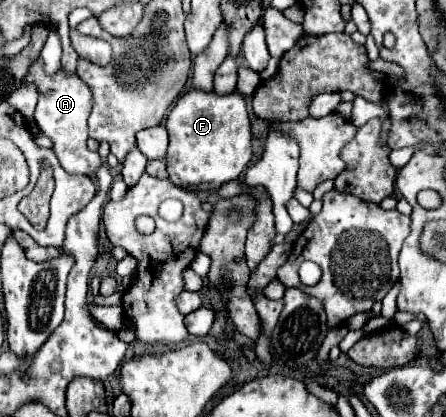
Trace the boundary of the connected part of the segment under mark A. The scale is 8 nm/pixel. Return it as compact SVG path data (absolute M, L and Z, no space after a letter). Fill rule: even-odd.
M38 59L36 65L32 65L32 71L28 71L26 83L38 83L40 87L40 109L36 109L36 127L52 139L52 151L56 153L60 165L68 173L78 175L96 175L96 171L102 167L102 157L98 153L88 151L88 115L92 105L92 91L88 85L82 83L82 79L66 77L62 71L58 71L54 77L48 77L42 69L42 61Z

